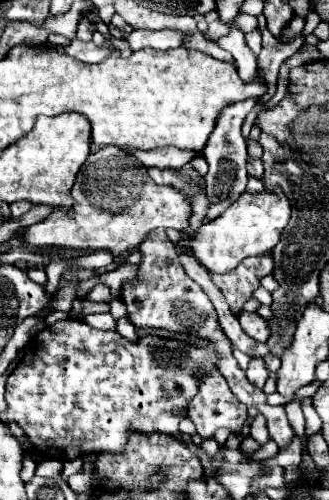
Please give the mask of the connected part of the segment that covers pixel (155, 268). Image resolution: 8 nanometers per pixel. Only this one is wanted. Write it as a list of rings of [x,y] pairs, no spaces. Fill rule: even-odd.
[[[163,229],[151,231],[151,235],[141,243],[139,249],[141,249],[143,257],[139,263],[137,277],[133,281],[123,283],[123,287],[121,287],[121,299],[127,305],[127,319],[131,319],[131,323],[135,327],[163,327],[163,329],[171,329],[171,331],[181,331],[181,325],[185,325],[185,329],[193,329],[201,337],[205,337],[209,341],[209,347],[213,347],[219,353],[217,367],[223,373],[223,377],[227,379],[233,395],[247,407],[249,405],[257,407],[259,413],[263,413],[267,417],[267,429],[269,429],[271,439],[279,445],[279,449],[285,449],[295,437],[289,421],[285,419],[285,407],[267,405],[265,393],[247,381],[245,371],[239,369],[239,365],[231,353],[233,349],[231,349],[229,339],[223,335],[223,331],[217,323],[217,313],[215,313],[211,301],[201,291],[201,287],[193,279],[187,277],[167,233]],[[255,399],[261,399],[261,401],[255,403]]]

